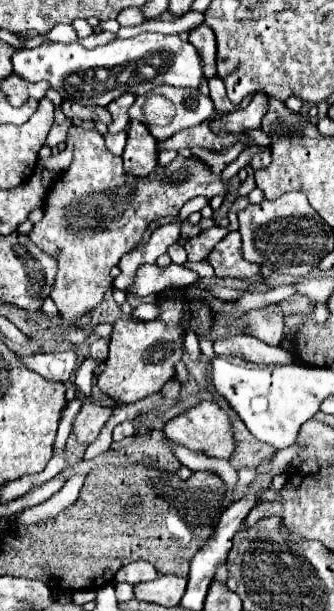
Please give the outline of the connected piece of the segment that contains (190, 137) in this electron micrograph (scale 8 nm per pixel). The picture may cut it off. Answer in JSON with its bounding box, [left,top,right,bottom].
[158,124,244,150]

